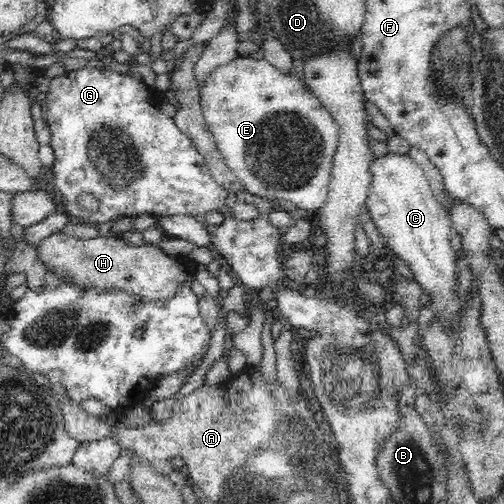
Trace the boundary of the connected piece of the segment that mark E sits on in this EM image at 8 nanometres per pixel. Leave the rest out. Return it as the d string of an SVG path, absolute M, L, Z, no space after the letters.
M238 56L225 65L218 65L214 70L210 70L210 74L205 78L201 88L199 105L203 112L205 123L209 126L210 132L213 134L213 141L217 144L219 151L222 153L223 160L227 164L227 168L237 177L237 180L245 186L245 190L255 194L256 196L275 201L284 198L292 204L296 204L300 214L310 214L326 202L329 193L329 182L331 170L333 167L333 158L337 149L338 126L331 118L328 109L320 102L320 99L308 89L305 83L302 83L294 73L293 69L280 70L278 66L272 65L266 58L254 59L253 57Z

